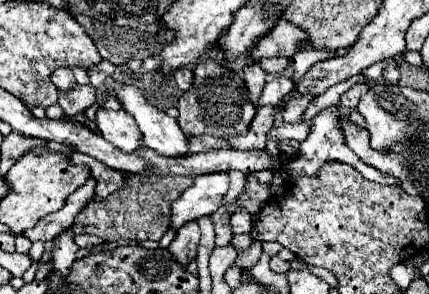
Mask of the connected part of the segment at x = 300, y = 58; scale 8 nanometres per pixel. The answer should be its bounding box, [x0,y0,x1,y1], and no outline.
[291,51,335,83]

